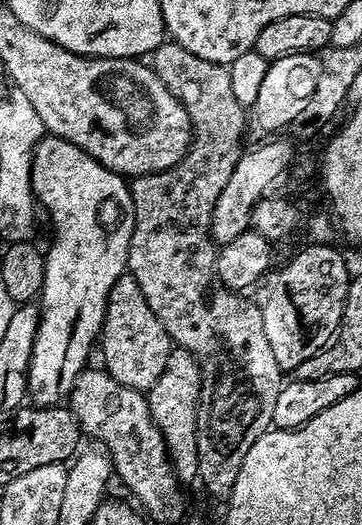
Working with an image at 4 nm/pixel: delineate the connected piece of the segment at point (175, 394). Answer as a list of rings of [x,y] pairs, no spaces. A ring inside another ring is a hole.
[[[184,349],[172,352],[155,385],[147,393],[149,399],[149,415],[154,419],[156,430],[160,431],[165,443],[169,446],[169,458],[173,461],[173,470],[182,484],[188,485],[197,479],[197,404],[201,402],[201,370],[197,360]]]

